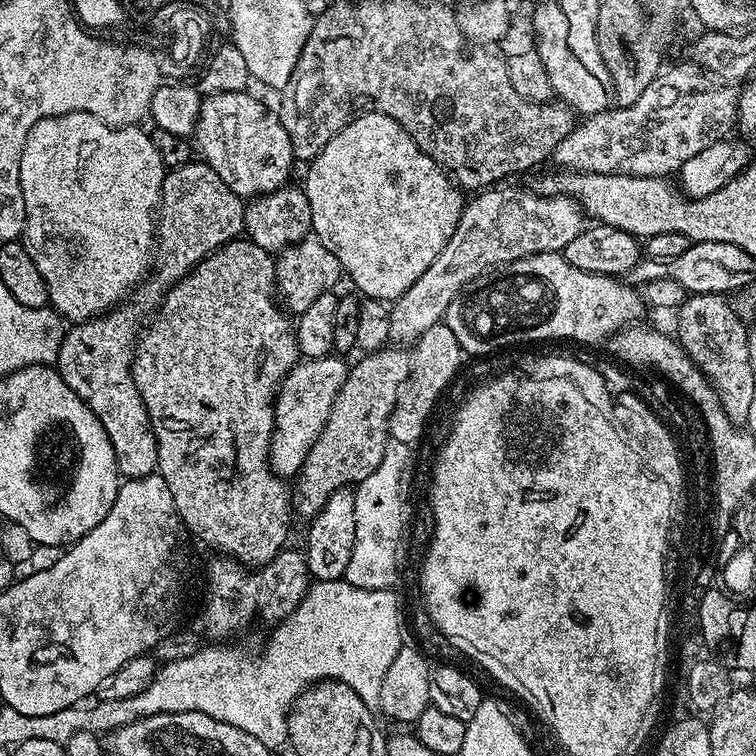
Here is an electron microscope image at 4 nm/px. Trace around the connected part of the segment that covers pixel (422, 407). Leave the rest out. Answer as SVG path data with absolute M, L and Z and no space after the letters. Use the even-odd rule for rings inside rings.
M441 322L430 326L426 334L419 336L415 344L411 345L410 355L412 357L410 374L400 388L396 408L390 414L388 434L393 440L416 446L419 445L420 435L428 424L428 415L431 414L436 399L443 394L444 387L455 378L456 371L460 368L462 349L458 338L454 338L454 330L450 330L446 322Z

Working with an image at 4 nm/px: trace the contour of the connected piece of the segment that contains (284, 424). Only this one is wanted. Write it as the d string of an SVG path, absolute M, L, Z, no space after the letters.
M329 354L317 360L301 359L284 377L276 394L276 424L272 428L272 441L268 447L268 464L277 476L299 476L306 462L306 454L310 454L318 434L326 426L330 410L334 406L334 398L348 377L349 365L343 362L344 360L336 354Z

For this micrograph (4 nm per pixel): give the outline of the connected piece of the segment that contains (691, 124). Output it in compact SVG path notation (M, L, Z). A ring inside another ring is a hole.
M686 65L665 67L643 91L638 102L625 108L612 106L579 121L556 147L552 155L553 161L556 160L559 167L569 171L671 177L671 172L679 173L684 164L694 158L694 154L706 150L706 146L714 146L714 142L725 139L731 133L728 131L732 127L737 127L737 93L728 89L731 87L720 87L724 88L704 88L701 92L692 92L692 72Z

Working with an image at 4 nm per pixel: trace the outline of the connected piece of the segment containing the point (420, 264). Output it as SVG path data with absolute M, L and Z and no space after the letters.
M361 112L349 124L342 126L342 130L338 130L338 134L334 134L334 138L330 138L330 142L326 142L326 146L322 146L322 150L311 160L307 168L308 173L304 176L302 187L306 194L306 202L310 202L311 235L318 242L322 242L322 246L326 246L326 250L330 250L330 254L334 254L334 258L338 258L341 273L347 279L348 276L352 279L353 286L357 288L355 291L361 297L369 300L395 302L399 296L406 294L406 290L410 290L410 286L414 286L414 282L418 282L418 278L422 278L422 274L432 265L434 258L438 258L438 254L442 254L442 250L446 250L446 242L450 242L464 213L466 196L454 183L453 177L425 152L421 152L418 142L414 142L414 138L410 138L410 134L406 134L406 130L402 130L402 126L398 122L394 122L394 118L381 112Z

